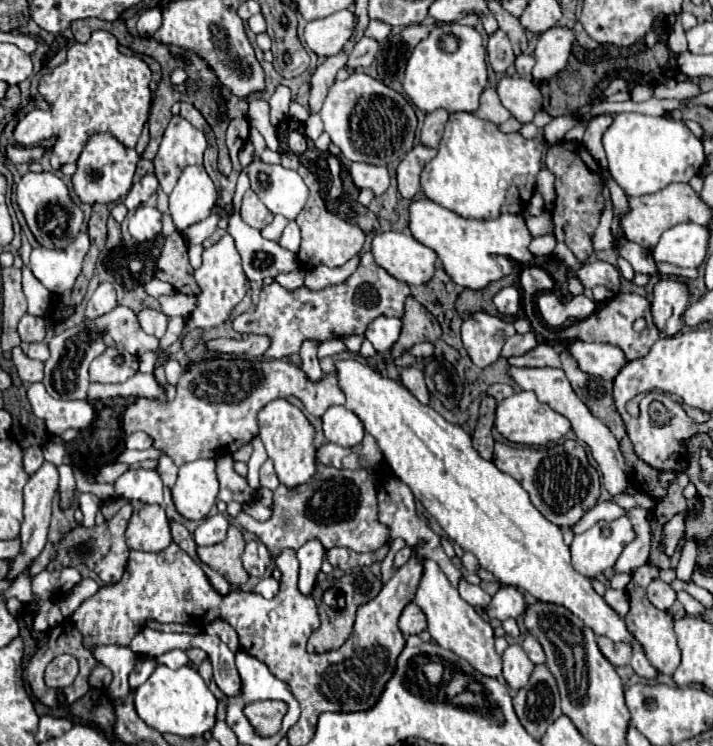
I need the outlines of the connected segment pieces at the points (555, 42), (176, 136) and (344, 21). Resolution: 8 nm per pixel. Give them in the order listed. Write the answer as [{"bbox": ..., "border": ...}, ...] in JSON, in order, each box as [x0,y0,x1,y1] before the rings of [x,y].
[{"bbox":[532,26,574,80],"border":[[[566,26],[548,28],[536,44],[536,66],[532,70],[534,80],[546,80],[564,70],[574,42],[574,32]]]},{"bbox":[154,116,206,194],"border":[[[174,116],[164,130],[164,138],[154,158],[154,174],[160,188],[170,194],[186,166],[202,164],[202,154],[206,148],[204,133],[181,116]]]},{"bbox":[304,10,354,56],"border":[[[350,10],[334,12],[326,18],[312,20],[304,28],[306,44],[318,56],[334,56],[342,50],[354,30],[354,14]]]}]

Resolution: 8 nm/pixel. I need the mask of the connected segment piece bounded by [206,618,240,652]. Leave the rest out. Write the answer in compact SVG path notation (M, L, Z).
M218 618L218 620L210 622L210 624L206 626L206 632L208 632L208 634L216 634L216 636L220 636L220 638L222 638L222 642L224 642L224 644L228 644L228 648L230 648L232 652L240 652L238 634L236 634L236 630L234 630L226 620Z

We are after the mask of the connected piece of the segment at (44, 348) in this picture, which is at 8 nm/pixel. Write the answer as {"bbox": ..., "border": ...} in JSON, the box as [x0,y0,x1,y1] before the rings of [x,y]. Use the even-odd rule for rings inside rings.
{"bbox":[26,342,50,362],"border":[[[46,342],[30,344],[26,354],[28,354],[28,358],[36,358],[36,360],[42,360],[42,362],[46,362],[50,358],[50,350],[48,350],[48,344]]]}

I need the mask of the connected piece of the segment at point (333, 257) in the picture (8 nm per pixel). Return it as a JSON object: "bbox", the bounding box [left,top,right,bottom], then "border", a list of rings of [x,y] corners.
{"bbox":[296,166,364,268],"border":[[[300,166],[298,172],[304,178],[306,186],[310,188],[310,198],[306,202],[306,208],[296,218],[296,224],[300,226],[300,232],[302,232],[302,244],[300,244],[298,260],[304,268],[314,268],[318,264],[326,264],[330,268],[342,266],[344,262],[348,262],[350,258],[354,258],[362,250],[364,232],[357,225],[346,222],[346,220],[340,220],[338,216],[334,216],[326,210],[324,200],[320,198],[320,186],[318,186],[318,178],[314,172],[310,172],[306,166]]]}

